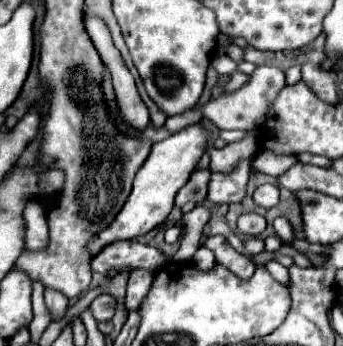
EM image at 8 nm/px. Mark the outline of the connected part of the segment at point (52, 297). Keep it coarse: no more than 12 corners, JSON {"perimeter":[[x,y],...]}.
{"perimeter":[[45,288],[45,306],[53,322],[65,318],[69,300]]}

